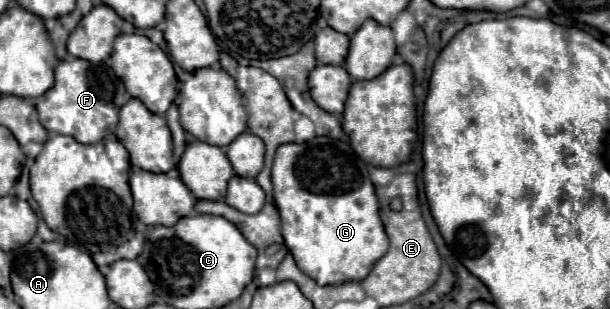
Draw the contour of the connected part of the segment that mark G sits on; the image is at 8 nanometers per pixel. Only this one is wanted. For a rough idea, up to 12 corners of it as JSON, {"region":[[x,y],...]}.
{"region":[[326,136],[272,166],[282,236],[320,286],[388,236],[368,166]]}

